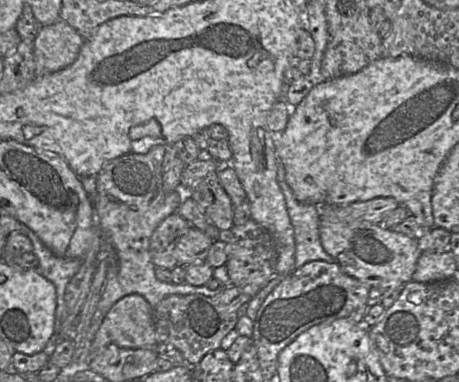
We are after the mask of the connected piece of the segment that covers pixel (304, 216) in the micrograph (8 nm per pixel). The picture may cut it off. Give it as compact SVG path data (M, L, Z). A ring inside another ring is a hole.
M279 163L277 179L294 229L296 249L294 269L301 268L310 261L334 262L334 258L324 250L320 240L319 206L296 200L291 188L285 181L284 168Z

